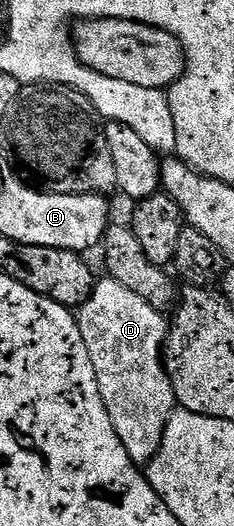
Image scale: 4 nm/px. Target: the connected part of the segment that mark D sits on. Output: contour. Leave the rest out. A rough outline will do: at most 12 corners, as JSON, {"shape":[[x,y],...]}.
{"shape":[[108,278],[75,315],[111,426],[148,465],[177,404],[166,317]]}

